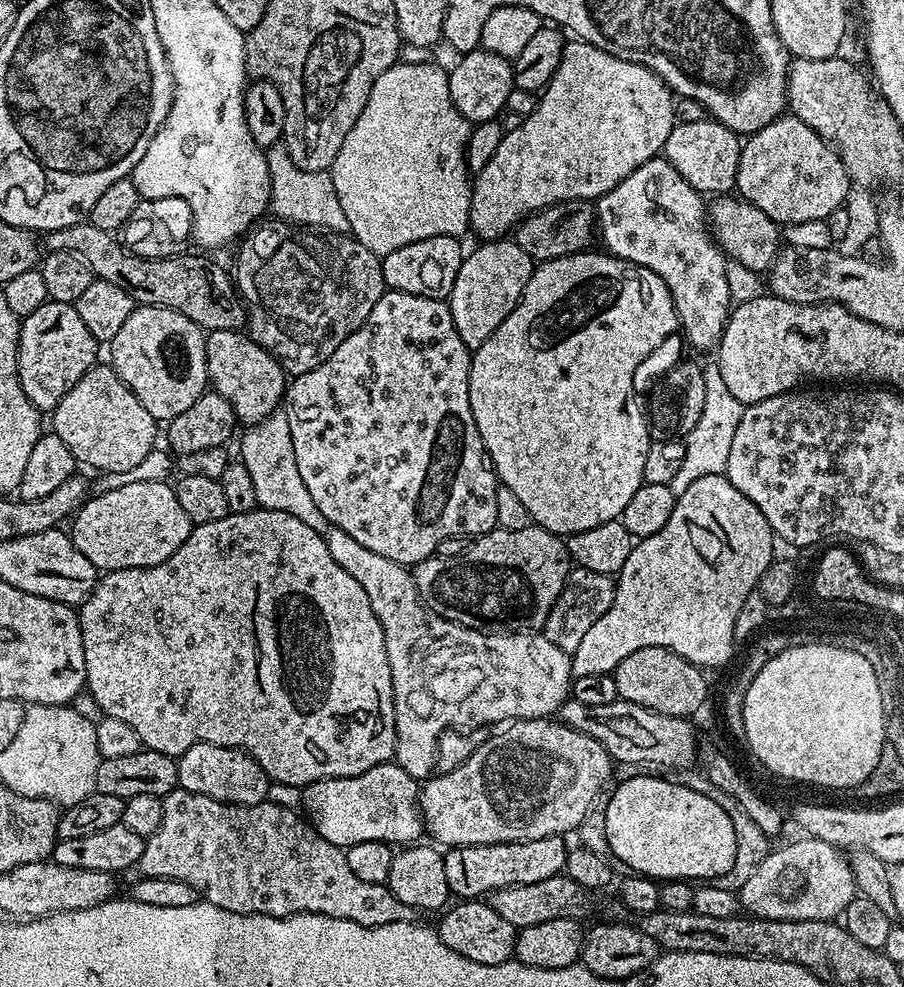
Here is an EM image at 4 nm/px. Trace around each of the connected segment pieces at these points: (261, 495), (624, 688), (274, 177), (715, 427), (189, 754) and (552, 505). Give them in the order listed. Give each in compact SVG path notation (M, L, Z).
M283 410L270 412L245 432L248 433L240 440L239 459L246 470L250 470L257 505L270 510L282 510L282 514L294 514L294 518L306 522L310 530L323 533L326 525L322 510L318 510L314 498L310 498L310 490L306 490L298 474L298 462L294 462L294 442L290 438L290 422L286 413Z
M658 646L634 650L634 654L618 662L612 673L614 682L618 682L620 699L651 712L685 718L695 717L695 712L708 700L708 680L704 676L707 675L686 658Z
M276 143L267 149L270 212L280 222L287 222L292 226L299 226L309 230L323 230L326 232L349 231L345 211L338 202L338 194L334 190L334 182L328 172L302 170L294 166L294 158L285 150L283 143Z
M705 363L703 370L706 382L706 402L702 402L702 418L698 418L694 430L690 430L684 440L686 458L671 484L672 492L676 497L680 496L682 490L686 490L686 486L690 486L697 478L706 478L706 474L727 473L730 446L734 442L734 433L738 431L738 422L742 422L745 409L745 405L740 404L738 398L734 398L734 394L730 394L730 389L722 378L719 363Z
M195 744L179 756L176 769L177 785L194 794L206 794L227 804L261 804L268 798L268 775L264 773L262 766L258 766L254 757L247 756L239 748Z
M585 250L575 252L572 256L563 256L562 258L554 258L553 260L545 260L537 263L530 274L530 282L526 282L526 290L522 294L522 298L518 302L518 306L514 306L514 310L510 310L510 314L506 318L506 322L502 322L502 326L498 326L498 330L494 330L494 334L490 334L490 338L486 338L486 342L482 342L482 346L478 346L472 352L472 365L470 366L470 410L474 414L474 426L478 426L478 434L484 443L484 449L488 451L488 457L492 460L492 466L496 469L499 483L503 487L512 491L526 505L526 510L530 510L530 518L533 525L537 528L544 528L547 532L554 532L561 538L567 538L578 534L582 530L594 530L594 526L602 526L611 520L619 520L622 510L626 510L630 498L634 498L634 493L644 483L644 475L642 474L642 466L646 466L646 450L650 443L650 425L646 415L645 405L636 397L636 371L644 364L644 359L651 352L656 352L672 335L677 335L680 328L680 319L676 313L676 303L670 294L670 290L666 290L666 282L662 282L662 278L658 278L658 274L654 274L654 270L646 270L646 266L638 266L629 260L623 260L617 256L609 256L603 251Z

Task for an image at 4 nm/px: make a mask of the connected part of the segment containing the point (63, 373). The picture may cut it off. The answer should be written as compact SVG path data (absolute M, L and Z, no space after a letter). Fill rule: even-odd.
M46 301L34 314L23 317L20 322L20 341L18 342L18 378L26 398L41 413L51 413L62 402L66 390L86 374L97 363L98 341L86 330L82 318L78 318L75 304Z

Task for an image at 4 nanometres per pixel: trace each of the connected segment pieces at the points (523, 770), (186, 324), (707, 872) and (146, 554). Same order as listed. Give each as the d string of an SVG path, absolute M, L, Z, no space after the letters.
M541 718L539 720L514 720L507 725L508 730L501 736L492 735L484 739L482 746L474 750L474 754L468 759L466 773L468 772L468 784L464 781L464 772L457 770L433 775L423 781L420 789L420 811L422 813L422 824L433 836L431 839L437 845L447 846L448 848L461 848L462 846L474 846L475 844L505 844L506 842L518 842L519 840L537 840L547 836L564 836L572 832L588 816L588 811L592 808L592 803L596 800L596 795L600 792L600 787L610 780L613 775L614 761L609 756L608 751L602 747L594 738L574 730L570 726L560 723L556 718Z
M142 304L133 307L130 318L122 330L110 341L110 366L134 390L138 402L150 410L157 422L178 418L182 410L194 406L200 395L209 387L206 362L206 332L186 314L178 314L159 304Z
M660 774L632 778L613 788L612 797L604 808L604 840L608 843L607 851L617 861L620 859L626 867L632 868L628 870L660 882L714 882L734 866L734 822L730 822L730 814L726 814L714 798L706 798L706 794L698 794L698 790L668 782Z
M137 478L126 486L109 488L99 494L89 495L76 509L70 520L70 535L74 546L101 573L158 566L192 533L192 520L186 518L171 483Z

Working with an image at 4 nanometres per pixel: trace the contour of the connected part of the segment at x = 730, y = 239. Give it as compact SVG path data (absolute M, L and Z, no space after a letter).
M720 194L715 197L716 200L707 205L706 215L710 225L712 237L716 239L716 245L723 250L728 260L737 260L742 266L746 266L754 274L767 273L772 267L772 263L776 261L776 256L782 251L782 228L776 224L766 214L762 214L762 210L758 210L758 206L754 206L748 200L737 198L732 194Z

